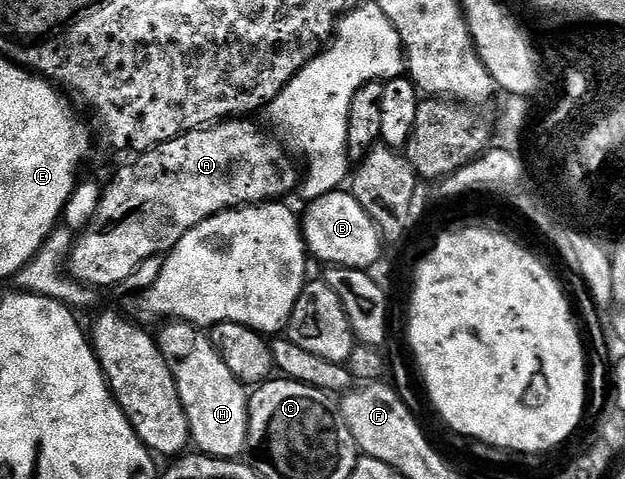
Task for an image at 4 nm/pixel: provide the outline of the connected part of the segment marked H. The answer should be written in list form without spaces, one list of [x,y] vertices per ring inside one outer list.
[[[175,320],[172,322],[165,322],[160,325],[161,333],[156,333],[155,339],[159,350],[163,354],[163,358],[167,362],[167,366],[173,372],[173,377],[177,383],[177,389],[179,390],[179,398],[183,402],[183,410],[187,414],[187,422],[189,423],[189,434],[192,443],[197,444],[196,451],[198,453],[212,456],[219,460],[237,460],[240,457],[241,451],[246,451],[249,443],[249,398],[250,393],[247,391],[246,385],[241,384],[236,378],[235,374],[231,374],[231,370],[227,370],[227,365],[223,363],[223,358],[219,358],[219,354],[215,350],[215,346],[211,346],[208,335],[202,329],[198,328],[195,324],[188,324],[186,320]]]

